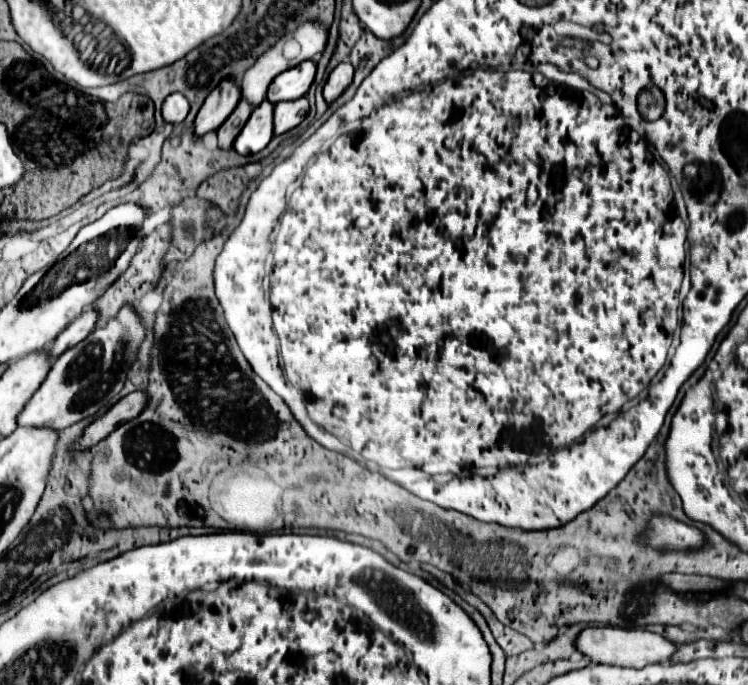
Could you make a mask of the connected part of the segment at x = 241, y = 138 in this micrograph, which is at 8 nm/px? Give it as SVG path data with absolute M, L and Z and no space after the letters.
M263 100L253 110L251 118L237 136L233 148L243 156L255 154L261 152L271 138L273 138L273 104L269 100Z

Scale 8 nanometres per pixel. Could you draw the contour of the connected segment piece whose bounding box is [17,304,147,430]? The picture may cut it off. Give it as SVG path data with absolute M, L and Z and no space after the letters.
M125 304L115 318L95 328L83 342L53 360L47 380L19 414L19 426L49 426L63 430L79 420L95 416L121 392L127 372L137 360L145 334L147 328L143 318L129 304Z

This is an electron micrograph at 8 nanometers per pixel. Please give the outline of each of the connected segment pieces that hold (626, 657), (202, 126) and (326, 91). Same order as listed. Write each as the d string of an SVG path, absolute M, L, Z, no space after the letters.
M585 628L577 638L577 648L593 658L599 664L613 666L629 666L629 668L645 668L647 664L665 664L677 652L677 644L669 642L661 634L645 632L645 630L623 630L623 628Z
M233 76L221 80L213 92L205 98L197 118L195 118L195 132L197 136L207 134L209 130L217 130L225 118L235 110L237 102L241 100L241 88Z
M341 62L331 74L329 74L329 80L325 82L325 88L323 88L323 98L327 104L331 104L333 100L337 100L351 84L353 80L353 66L349 62Z

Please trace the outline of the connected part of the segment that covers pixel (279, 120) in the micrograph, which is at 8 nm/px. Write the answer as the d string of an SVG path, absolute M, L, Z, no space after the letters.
M307 98L275 104L275 134L283 134L283 132L295 128L297 124L301 124L301 120L307 116L307 112L309 112Z

